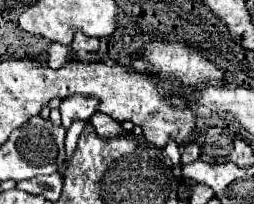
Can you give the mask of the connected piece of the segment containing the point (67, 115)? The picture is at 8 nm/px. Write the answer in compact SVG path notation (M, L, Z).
M73 95L73 97L63 99L59 111L61 111L61 121L63 121L65 129L69 129L69 125L77 119L81 119L81 121L91 119L91 115L97 113L97 105L99 105L99 101L95 97Z

